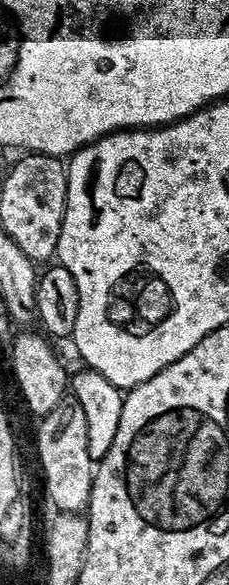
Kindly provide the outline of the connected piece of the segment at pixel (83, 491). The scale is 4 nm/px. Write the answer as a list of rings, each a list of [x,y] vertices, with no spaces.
[[[63,400],[41,419],[38,426],[38,458],[46,477],[46,494],[62,512],[78,512],[90,501],[92,461],[88,456],[88,423],[75,400]]]

